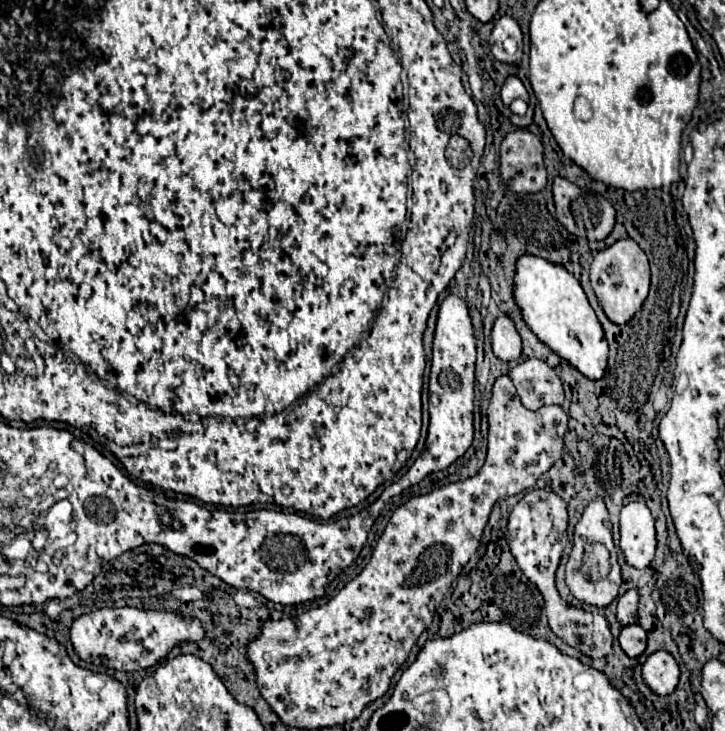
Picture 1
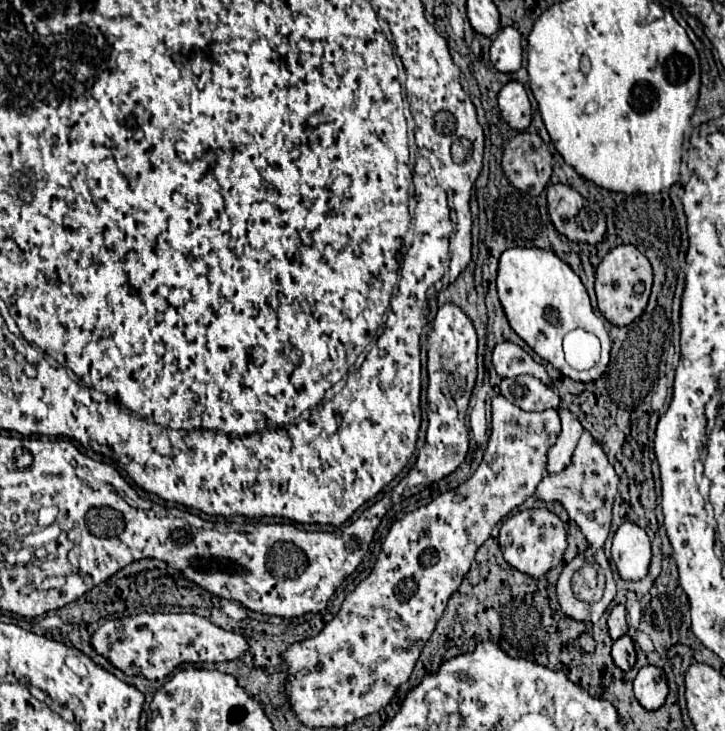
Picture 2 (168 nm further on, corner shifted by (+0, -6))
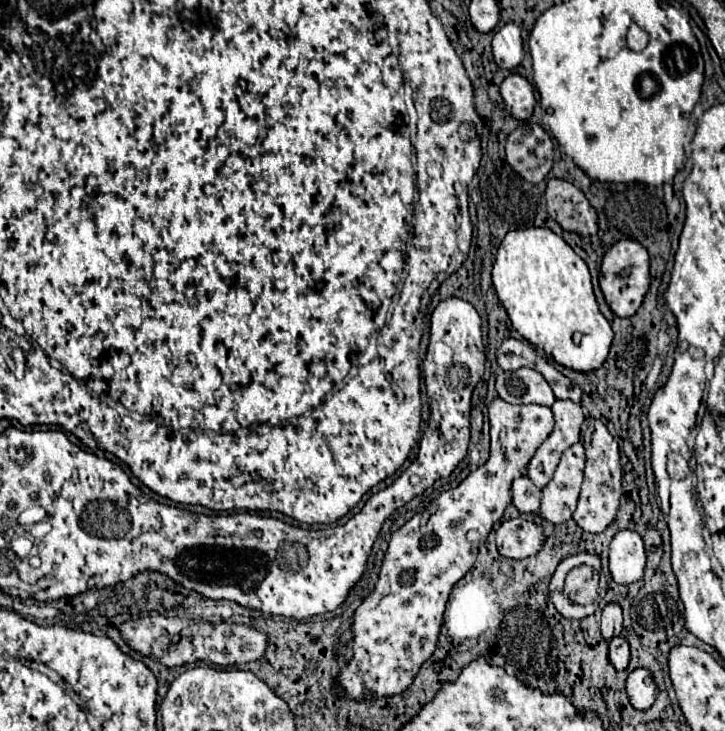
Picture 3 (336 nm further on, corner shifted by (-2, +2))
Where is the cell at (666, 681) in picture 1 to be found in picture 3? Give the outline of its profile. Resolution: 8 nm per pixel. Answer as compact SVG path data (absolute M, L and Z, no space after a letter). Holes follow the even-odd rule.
M635 669L629 673L625 683L631 705L637 711L645 711L655 703L655 683L647 669Z

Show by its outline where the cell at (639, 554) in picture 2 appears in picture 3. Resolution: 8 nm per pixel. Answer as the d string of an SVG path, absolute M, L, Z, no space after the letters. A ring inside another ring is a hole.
M619 531L609 547L609 573L615 583L629 585L643 577L645 549L635 531Z

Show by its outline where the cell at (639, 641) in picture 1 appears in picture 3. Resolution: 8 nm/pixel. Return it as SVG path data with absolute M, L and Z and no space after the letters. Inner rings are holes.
M615 637L611 643L609 643L609 661L611 665L617 669L617 671L625 671L627 665L629 665L629 643L625 637Z

